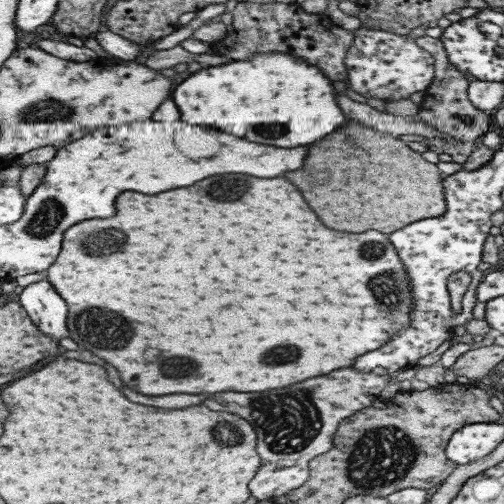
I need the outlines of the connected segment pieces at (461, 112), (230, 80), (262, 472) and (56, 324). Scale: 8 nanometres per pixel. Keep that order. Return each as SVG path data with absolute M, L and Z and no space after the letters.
M427 35L413 37L415 44L419 48L425 49L434 60L434 72L433 80L431 84L424 90L425 101L418 107L416 113L417 119L423 124L423 126L430 127L436 132L442 133L445 138L453 138L455 143L447 143L443 139L433 139L431 137L426 138L428 150L435 152L435 154L449 154L452 162L462 165L465 159L473 151L475 146L475 140L479 136L485 135L488 129L492 126L491 116L483 112L483 110L477 110L469 99L467 98L468 82L464 78L463 73L453 68L447 60L447 54L443 50L443 44L438 38L431 38Z
M285 53L255 54L251 60L235 60L221 66L209 66L183 80L173 90L171 98L179 110L181 122L209 126L225 134L245 138L255 144L277 146L277 148L297 148L311 144L323 138L325 134L333 132L335 128L339 128L339 124L343 122L343 114L335 104L337 94L333 92L331 80L323 76L317 68L307 66L305 60L301 62L291 54L285 56Z
M341 368L329 372L329 376L309 378L305 382L297 382L293 386L277 388L271 392L217 392L207 396L203 400L203 406L215 412L237 414L239 418L253 424L253 430L257 434L256 453L261 463L255 477L249 482L249 494L256 500L273 500L281 494L287 496L290 491L300 488L307 481L309 460L333 446L333 432L337 431L337 425L341 420L351 417L363 408L372 407L372 401L379 397L380 390L389 384L396 373L397 371L391 375L378 376L358 372L353 368Z
M46 278L23 288L17 300L40 334L56 343L67 338L67 306Z

